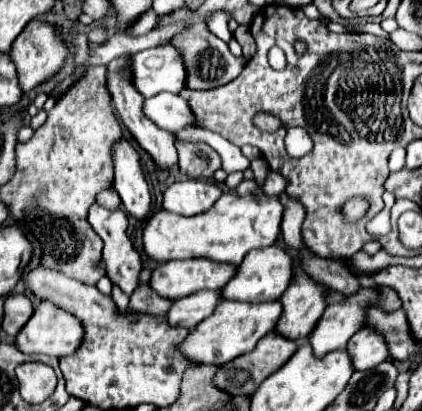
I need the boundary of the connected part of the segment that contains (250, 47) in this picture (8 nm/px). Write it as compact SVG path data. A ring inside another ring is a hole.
M241 23L239 27L237 27L237 31L233 33L233 37L239 41L239 45L243 47L243 57L245 59L251 59L253 55L255 55L255 41L253 41L253 37L251 37L251 33L249 33L249 25L245 25L245 23Z

